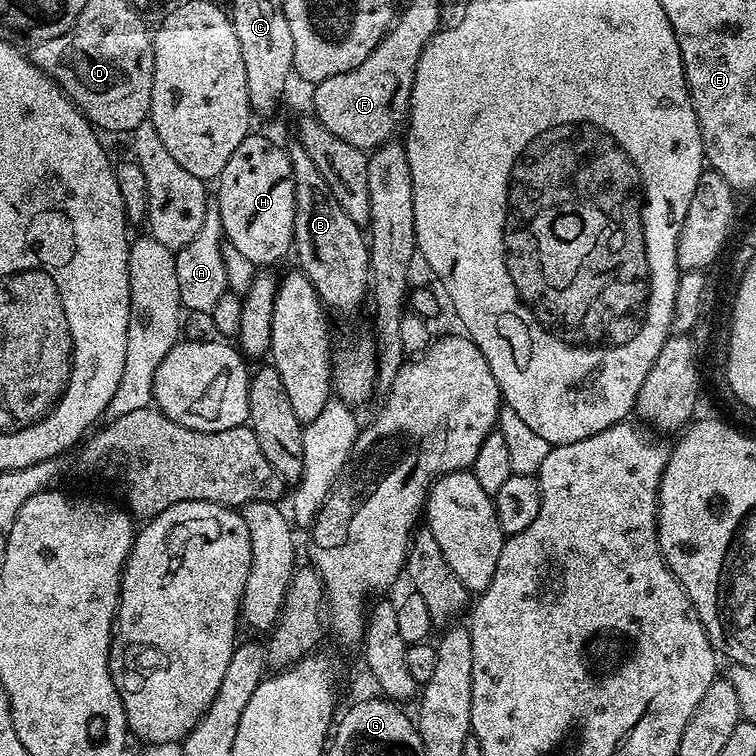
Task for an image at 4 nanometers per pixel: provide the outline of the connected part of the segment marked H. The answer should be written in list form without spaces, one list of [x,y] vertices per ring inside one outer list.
[[[250,134],[230,154],[214,190],[214,208],[220,211],[222,236],[256,266],[276,264],[293,251],[294,178],[287,151],[264,136]]]

